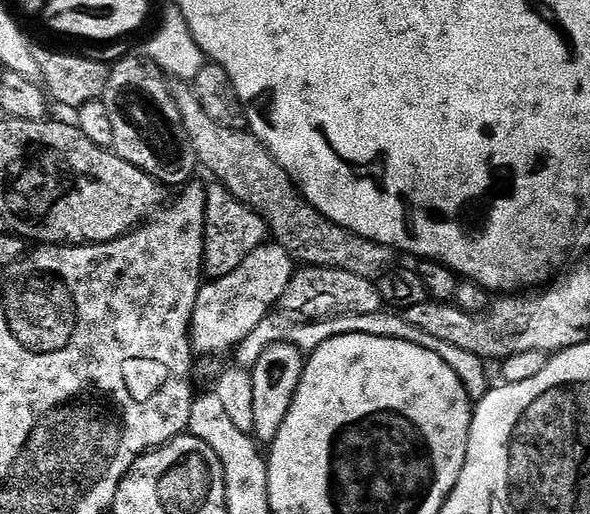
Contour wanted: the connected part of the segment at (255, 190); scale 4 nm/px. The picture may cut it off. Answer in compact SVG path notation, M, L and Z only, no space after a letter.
M175 81L172 97L180 112L182 133L194 149L194 157L208 173L221 182L228 192L240 200L249 210L255 210L272 235L273 241L290 253L295 263L302 266L327 266L356 276L377 279L391 265L389 246L369 242L328 220L302 197L295 181L286 174L270 151L246 130L233 130L218 126L196 100L193 89L185 81Z

